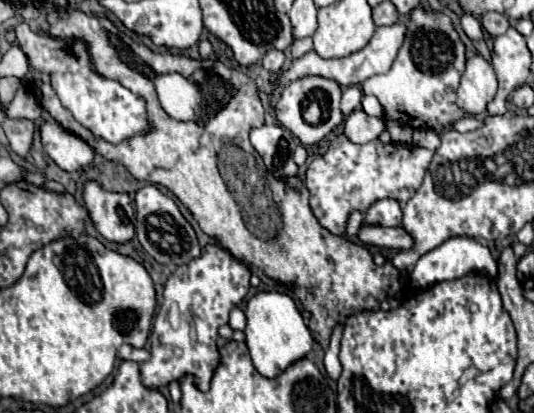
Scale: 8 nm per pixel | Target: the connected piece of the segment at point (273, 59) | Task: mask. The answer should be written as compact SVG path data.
M276 49L268 51L264 55L264 59L262 59L262 67L268 69L270 73L278 73L282 69L282 65L284 65L284 53L282 51L276 51Z

